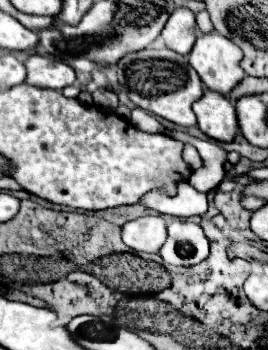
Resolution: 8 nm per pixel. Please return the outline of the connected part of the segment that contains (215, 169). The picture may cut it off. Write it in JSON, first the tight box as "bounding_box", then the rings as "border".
{"bounding_box":[167,130,226,192],"border":[[[168,130],[167,134],[184,144],[190,143],[196,146],[196,150],[202,156],[204,166],[194,170],[190,176],[190,184],[200,190],[200,192],[210,192],[212,188],[218,186],[224,178],[224,162],[226,162],[226,152],[218,148],[213,140],[200,140],[199,138],[189,135],[182,130]]]}

